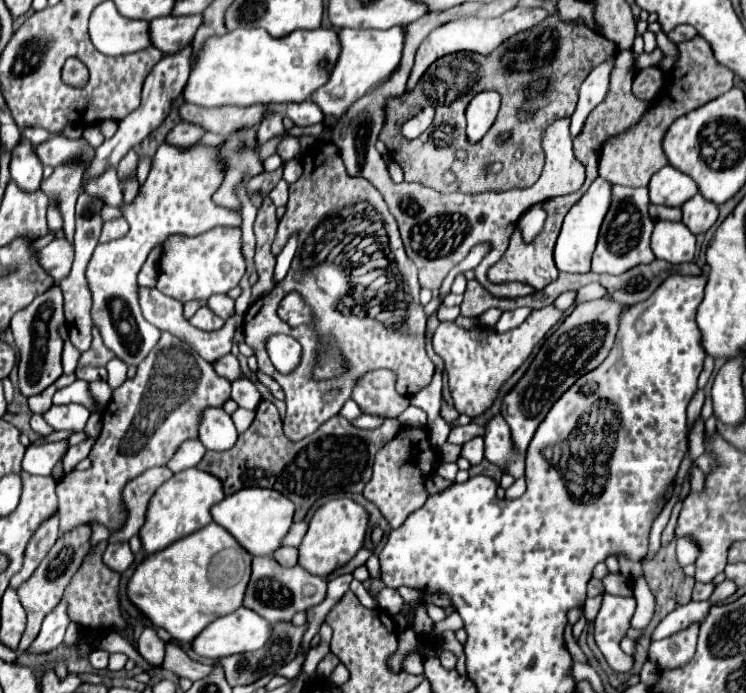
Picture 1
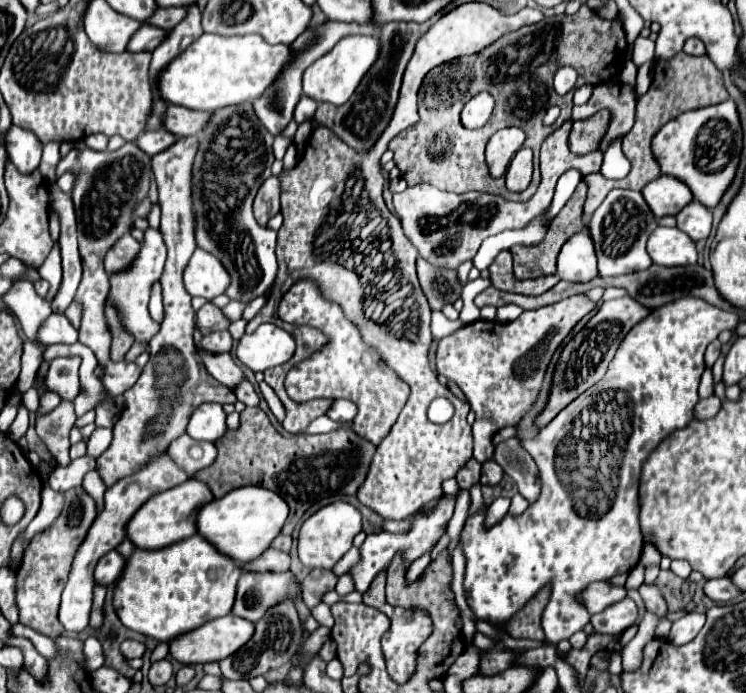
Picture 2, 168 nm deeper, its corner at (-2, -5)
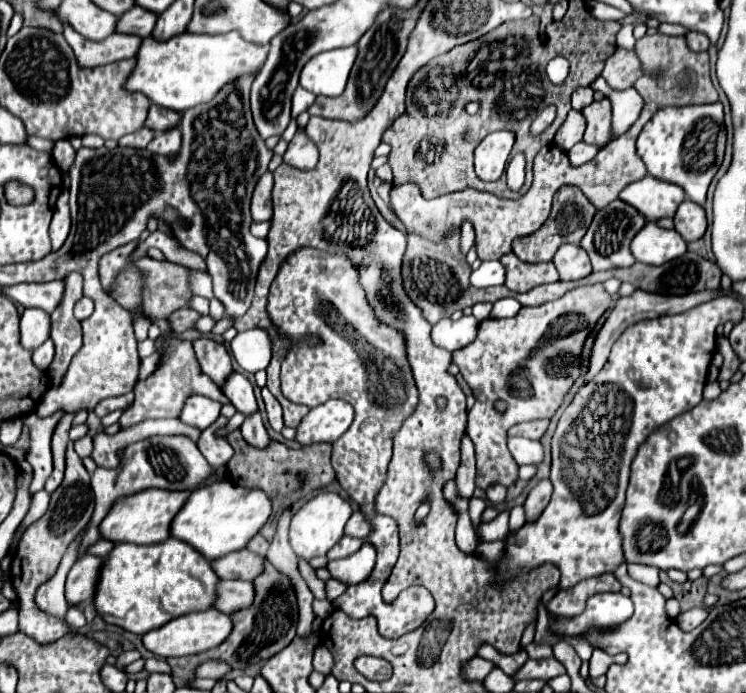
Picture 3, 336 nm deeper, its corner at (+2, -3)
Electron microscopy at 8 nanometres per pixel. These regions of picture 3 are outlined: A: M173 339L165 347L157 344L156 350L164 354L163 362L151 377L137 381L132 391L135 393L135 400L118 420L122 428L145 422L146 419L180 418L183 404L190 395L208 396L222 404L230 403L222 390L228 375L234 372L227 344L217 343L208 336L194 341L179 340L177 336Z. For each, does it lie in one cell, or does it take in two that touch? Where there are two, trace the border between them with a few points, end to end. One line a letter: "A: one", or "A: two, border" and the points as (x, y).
A: two, border (192, 341), (194, 355), (201, 370), (221, 390)

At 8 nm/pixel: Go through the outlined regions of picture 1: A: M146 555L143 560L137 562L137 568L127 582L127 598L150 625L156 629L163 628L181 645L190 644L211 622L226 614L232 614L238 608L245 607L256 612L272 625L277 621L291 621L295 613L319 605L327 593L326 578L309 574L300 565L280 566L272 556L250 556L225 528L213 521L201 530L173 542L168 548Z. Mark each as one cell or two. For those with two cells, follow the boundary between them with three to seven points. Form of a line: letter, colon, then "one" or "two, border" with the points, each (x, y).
A: two, border (252, 557), (249, 579), (245, 584), (244, 594), (241, 597), (242, 606)

